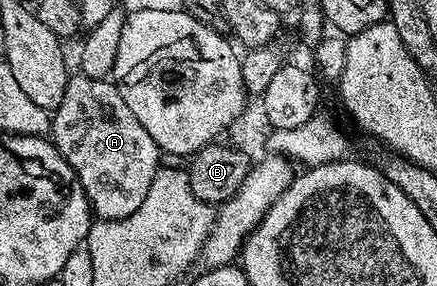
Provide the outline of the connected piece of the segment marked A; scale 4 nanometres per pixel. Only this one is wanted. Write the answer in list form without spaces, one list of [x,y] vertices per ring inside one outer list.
[[[80,72],[72,73],[65,84],[65,96],[53,111],[49,137],[61,156],[65,156],[69,168],[73,168],[81,188],[85,188],[91,213],[96,219],[105,222],[121,220],[129,216],[129,212],[137,212],[137,208],[141,208],[141,200],[145,200],[145,195],[149,193],[149,184],[153,184],[153,176],[159,171],[161,151],[153,136],[145,132],[145,124],[141,124],[141,120],[133,116],[129,104],[125,104],[114,81],[90,78]]]

